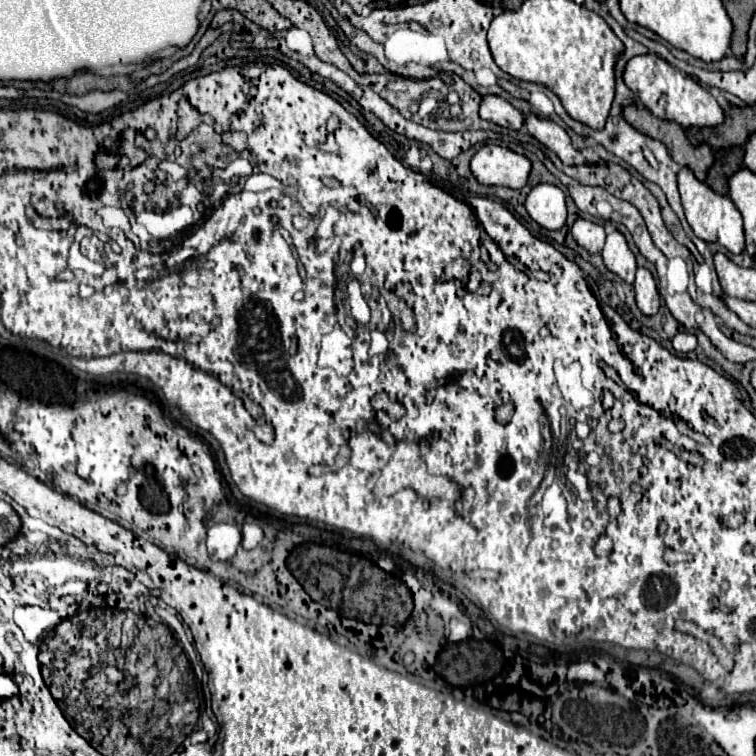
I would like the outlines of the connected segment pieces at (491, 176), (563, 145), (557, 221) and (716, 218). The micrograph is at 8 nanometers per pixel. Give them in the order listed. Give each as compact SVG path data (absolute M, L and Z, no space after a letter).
M487 144L473 156L471 172L479 184L523 188L531 172L531 160L505 146Z
M527 114L525 116L525 130L535 136L541 144L545 144L549 150L553 150L563 164L589 164L589 160L573 148L569 134L551 122L549 118L541 118L537 114Z
M537 184L525 200L529 216L547 230L559 230L565 224L565 194L553 184Z
M681 168L677 174L677 184L679 184L679 192L681 192L681 202L685 208L685 216L687 222L691 226L691 230L695 232L695 236L699 236L705 242L717 242L721 246L725 246L729 252L739 254L745 248L745 236L743 236L743 220L739 210L735 208L735 204L731 202L729 196L721 196L715 190L711 190L705 182L697 180L695 174L689 168Z

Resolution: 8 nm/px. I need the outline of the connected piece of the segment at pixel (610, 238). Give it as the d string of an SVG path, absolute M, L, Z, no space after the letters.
M611 230L607 234L607 242L603 246L603 262L605 266L615 272L619 278L623 278L627 284L633 284L635 280L635 270L637 270L637 262L633 252L627 246L625 236L619 230Z

